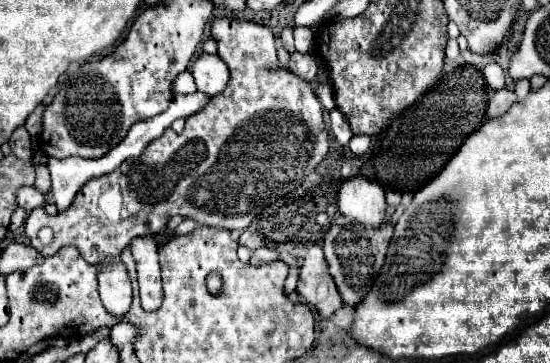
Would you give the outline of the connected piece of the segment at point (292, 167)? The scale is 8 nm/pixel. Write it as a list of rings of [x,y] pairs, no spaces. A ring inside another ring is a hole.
[[[220,17],[212,21],[212,37],[218,43],[218,55],[230,69],[230,81],[226,89],[212,97],[200,113],[186,119],[182,133],[166,129],[162,137],[144,149],[144,155],[124,161],[124,165],[114,173],[88,181],[66,211],[48,215],[44,209],[34,209],[24,223],[30,245],[44,257],[52,257],[62,247],[74,245],[88,263],[102,263],[106,257],[112,259],[112,301],[104,301],[104,307],[112,315],[124,315],[132,303],[130,279],[118,263],[122,249],[126,249],[132,239],[156,235],[166,227],[172,215],[190,217],[208,227],[242,231],[258,213],[262,213],[264,207],[300,187],[300,183],[328,155],[328,133],[322,119],[324,109],[308,81],[296,77],[288,67],[278,65],[274,33],[258,23]],[[44,225],[54,229],[54,241],[48,247],[40,245],[36,235]]]

